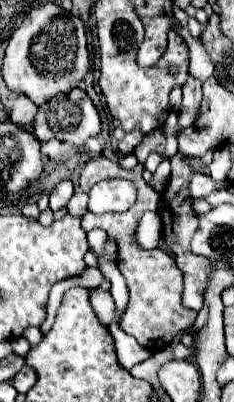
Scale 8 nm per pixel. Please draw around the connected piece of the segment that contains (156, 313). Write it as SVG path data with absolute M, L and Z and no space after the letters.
M141 164L133 170L117 170L117 176L131 176L131 182L137 188L137 200L127 212L107 212L107 214L85 213L81 218L81 226L89 232L95 228L101 228L109 234L109 238L115 238L119 242L119 270L127 280L129 288L129 304L121 318L121 328L133 336L143 348L149 352L159 352L167 348L173 338L181 332L193 326L197 314L193 310L187 310L181 304L181 292L183 292L183 272L177 268L173 256L169 256L163 250L141 250L135 246L133 230L135 230L141 216L147 210L159 208L159 194L145 184L143 180L143 168Z

